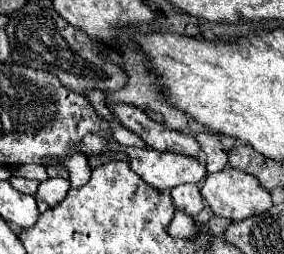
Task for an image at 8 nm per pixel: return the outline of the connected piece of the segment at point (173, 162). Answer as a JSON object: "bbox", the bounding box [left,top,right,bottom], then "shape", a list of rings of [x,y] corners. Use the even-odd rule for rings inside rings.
{"bbox":[114,141,206,191],"shape":[[[114,141],[114,149],[122,149],[130,157],[130,167],[138,173],[148,185],[166,191],[182,183],[200,183],[206,177],[206,167],[194,157],[162,153],[154,149],[138,147],[120,147]]]}

